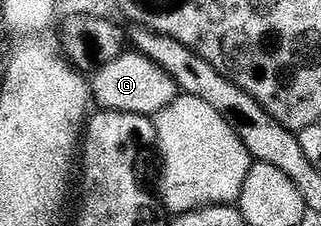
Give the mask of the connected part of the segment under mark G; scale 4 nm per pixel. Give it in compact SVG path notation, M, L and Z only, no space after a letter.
M127 51L119 59L100 66L96 73L97 78L94 76L91 81L94 100L102 110L110 113L130 113L153 119L171 107L179 96L175 79L159 63L136 51Z

